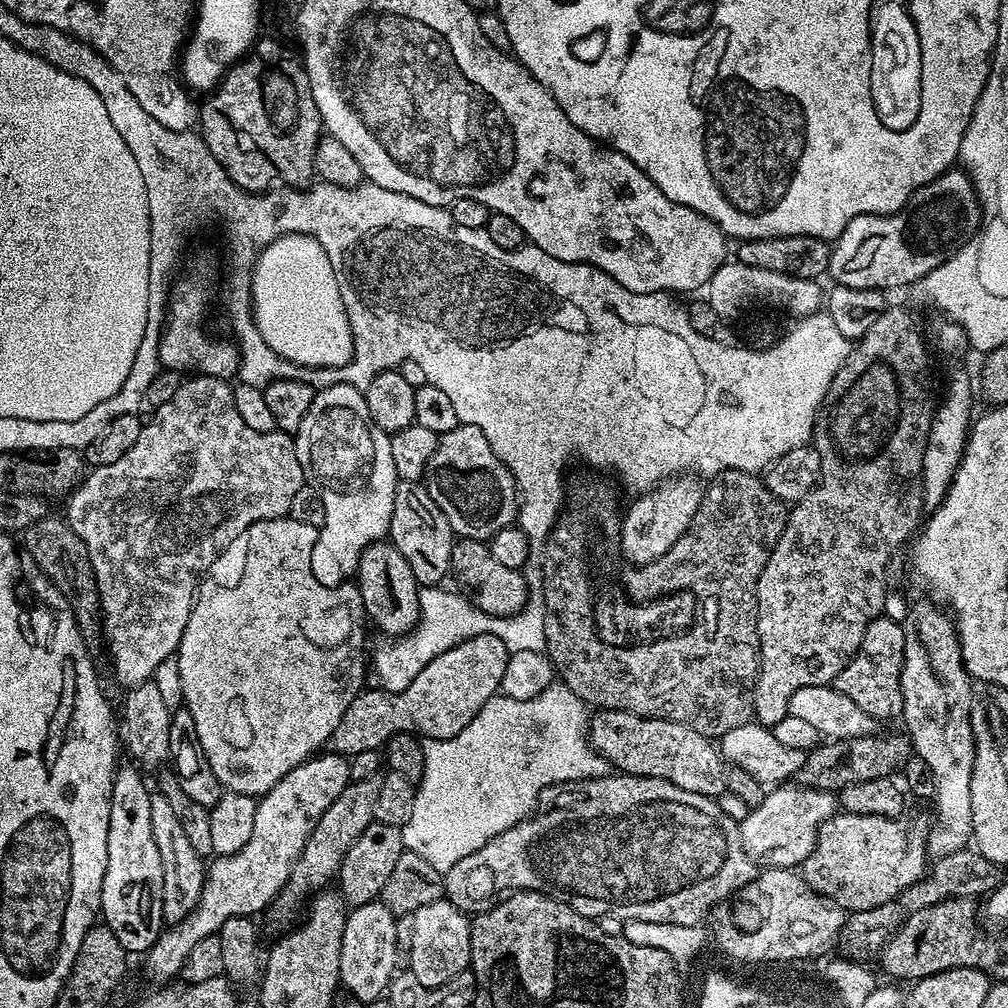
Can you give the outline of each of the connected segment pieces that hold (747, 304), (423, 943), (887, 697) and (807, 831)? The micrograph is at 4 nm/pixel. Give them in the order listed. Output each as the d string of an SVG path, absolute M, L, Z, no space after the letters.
M726 262L710 278L706 286L706 299L708 305L718 314L721 322L727 322L735 318L739 312L744 312L747 308L752 308L755 304L765 304L768 308L781 308L784 312L789 312L792 318L803 318L811 316L822 304L821 285L815 280L803 280L797 276L789 276L787 272L775 272L774 270L758 270L758 266L746 266L739 262Z
M443 898L411 913L410 920L412 920L412 953L408 956L409 962L412 963L410 972L418 982L422 982L422 986L437 988L439 984L447 984L471 965L474 924L469 913L458 910L458 906Z
M881 614L866 626L862 646L852 656L852 661L837 675L834 687L855 705L870 714L877 722L903 717L902 672L906 638L904 625L887 614Z
M776 786L757 808L751 809L746 818L739 821L740 837L748 856L757 865L795 869L803 865L804 859L814 850L820 827L837 812L837 793L799 786Z

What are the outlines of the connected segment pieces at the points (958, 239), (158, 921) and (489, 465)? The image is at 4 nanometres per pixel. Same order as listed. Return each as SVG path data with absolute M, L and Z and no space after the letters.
M963 170L943 172L938 179L917 190L910 204L911 208L913 207L912 212L901 210L887 216L855 216L845 226L842 234L834 241L828 267L828 272L836 284L889 290L888 288L900 288L903 284L912 284L915 280L916 283L923 281L924 277L947 262L970 237L974 236L982 223L980 198L968 173Z
M127 763L117 767L112 782L108 857L106 874L102 878L100 912L103 923L114 930L114 936L122 942L125 952L144 954L165 927L162 902L164 871L158 846L154 846L154 830L150 827L150 798L153 793L140 781L141 769L135 763Z
M461 423L454 430L443 433L437 439L436 449L428 463L426 483L430 498L434 498L434 502L438 502L442 514L446 514L446 522L450 522L452 531L457 537L488 542L503 528L517 523L520 498L516 480L509 468L500 461L498 454L494 454L486 434L482 434L482 430L478 430L478 426Z

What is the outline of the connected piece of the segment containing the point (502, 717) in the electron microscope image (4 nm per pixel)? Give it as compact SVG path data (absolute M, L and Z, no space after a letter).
M556 682L551 687L545 689L544 692L538 693L536 697L527 698L525 701L519 701L517 698L508 697L503 694L494 695L478 710L477 716L461 733L445 740L425 739L423 745L426 766L424 767L424 777L418 782L414 814L410 814L408 821L400 828L400 839L403 847L414 851L416 854L420 854L439 873L446 873L450 870L450 866L462 862L462 858L466 858L466 854L474 854L474 850L482 850L482 846L486 846L486 842L490 842L490 838L510 830L518 821L525 820L528 816L532 815L532 809L536 807L536 799L540 797L542 790L546 790L550 785L565 784L571 780L592 780L596 776L609 775L610 765L608 760L592 747L588 739L589 723L590 712L584 701L578 699L563 682Z

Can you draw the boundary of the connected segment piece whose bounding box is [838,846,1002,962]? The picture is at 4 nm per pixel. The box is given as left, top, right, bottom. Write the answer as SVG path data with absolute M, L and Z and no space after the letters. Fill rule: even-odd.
M964 847L956 853L942 857L935 861L933 870L927 873L926 878L921 879L915 885L914 890L904 893L901 899L894 899L882 906L874 906L870 910L851 913L850 919L845 923L844 930L840 934L838 948L843 955L851 961L868 962L868 959L879 957L884 945L896 934L901 920L907 913L914 913L922 906L934 906L943 900L950 900L957 896L980 898L990 894L998 887L1002 879L1001 865L987 861L979 852L971 847ZM984 892L984 893L983 893ZM903 906L907 909L904 912Z

